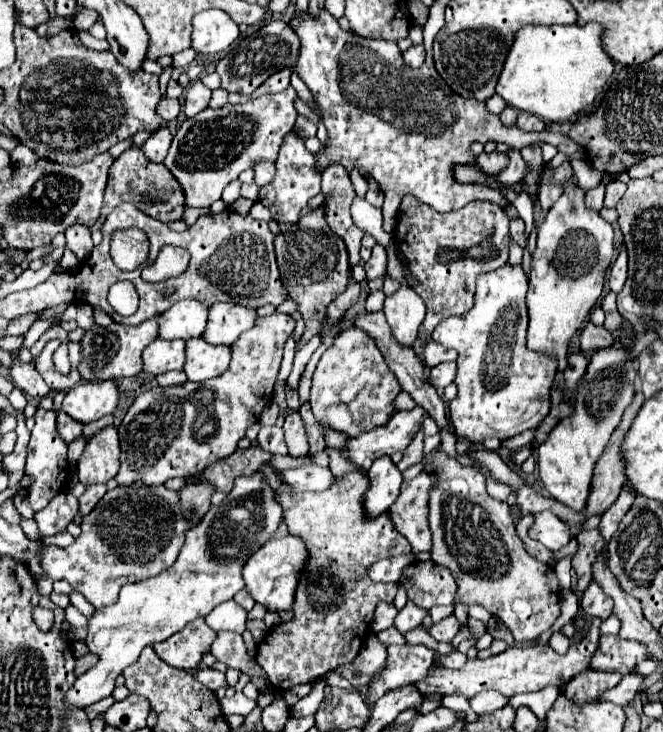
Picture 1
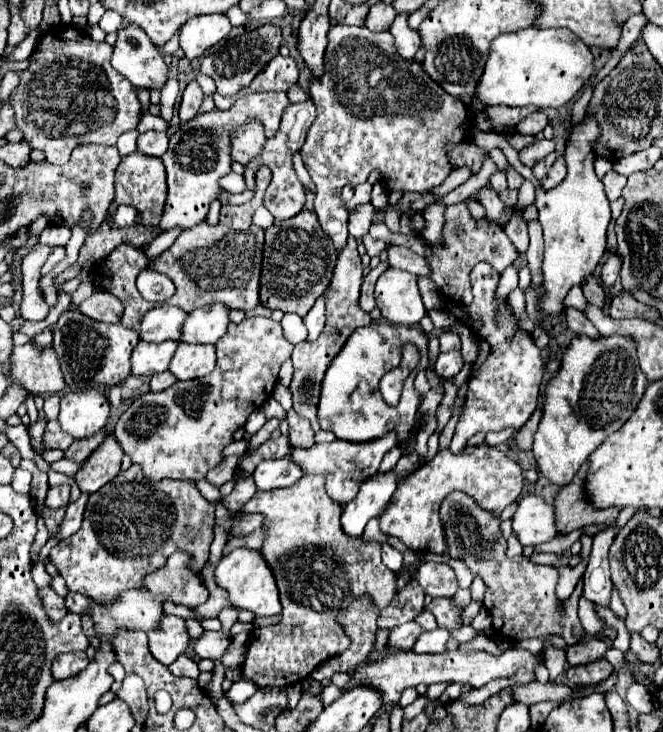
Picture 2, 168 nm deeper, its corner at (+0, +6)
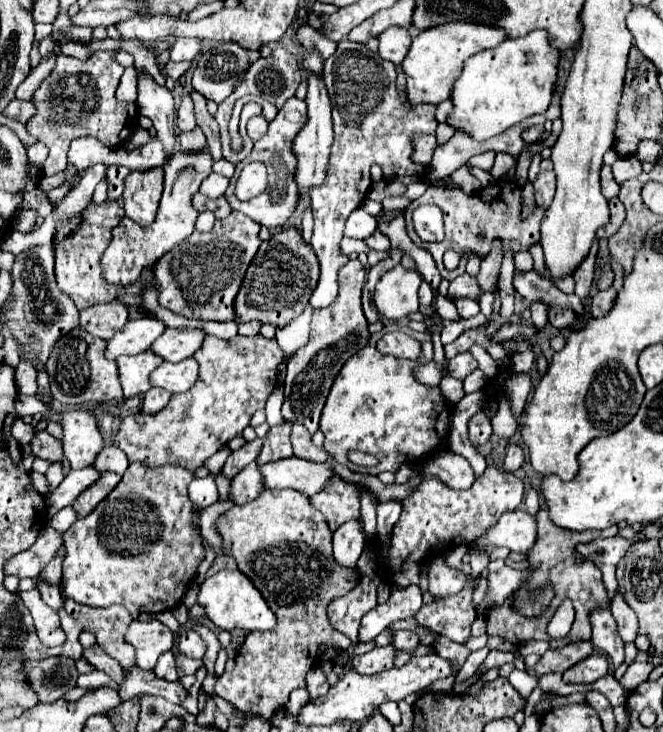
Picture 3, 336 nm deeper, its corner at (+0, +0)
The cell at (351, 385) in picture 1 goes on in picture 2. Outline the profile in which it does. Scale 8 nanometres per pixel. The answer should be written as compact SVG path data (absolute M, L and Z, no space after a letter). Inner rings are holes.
M371 322L369 326L357 328L351 332L349 340L343 344L341 352L329 364L329 372L325 372L325 380L321 384L317 416L323 430L331 430L337 438L349 442L367 442L383 436L389 430L395 430L399 442L407 438L409 430L415 426L415 414L419 408L419 396L413 390L413 380L419 370L427 366L427 336L417 326L393 326ZM413 344L421 352L421 360L417 368L407 376L403 394L397 406L385 404L379 392L379 380L387 370L399 366L403 356L403 346Z

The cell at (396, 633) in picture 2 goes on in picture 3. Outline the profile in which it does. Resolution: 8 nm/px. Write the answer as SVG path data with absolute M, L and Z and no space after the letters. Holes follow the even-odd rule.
M387 644L383 648L373 648L367 654L353 656L351 664L353 664L353 670L359 674L377 674L393 668L393 656L395 656L395 648Z

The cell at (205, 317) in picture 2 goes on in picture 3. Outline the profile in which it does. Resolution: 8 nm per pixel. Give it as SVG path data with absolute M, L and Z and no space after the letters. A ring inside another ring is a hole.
M165 328L165 334L161 334L161 338L157 338L149 350L165 362L181 362L201 348L203 338L205 334L201 330Z

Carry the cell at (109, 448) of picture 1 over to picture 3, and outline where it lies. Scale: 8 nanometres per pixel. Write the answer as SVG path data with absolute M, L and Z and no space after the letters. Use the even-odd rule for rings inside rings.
M103 472L101 480L99 480L97 484L89 486L87 490L83 490L83 492L77 496L77 500L71 504L71 508L77 512L79 518L91 514L91 512L95 510L95 506L97 506L101 500L105 500L107 494L119 484L119 480L121 480L121 476L117 476L117 474L113 474L113 472Z

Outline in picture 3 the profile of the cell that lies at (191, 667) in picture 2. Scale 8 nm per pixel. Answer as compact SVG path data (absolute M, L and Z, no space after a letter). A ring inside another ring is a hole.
M173 652L161 654L161 658L157 660L157 666L153 668L153 672L155 672L159 678L163 678L163 680L177 680L177 670L175 670Z

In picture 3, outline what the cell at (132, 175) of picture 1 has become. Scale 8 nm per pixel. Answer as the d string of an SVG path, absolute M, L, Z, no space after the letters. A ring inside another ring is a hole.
M163 168L131 172L125 178L125 216L139 226L153 224L163 192Z

